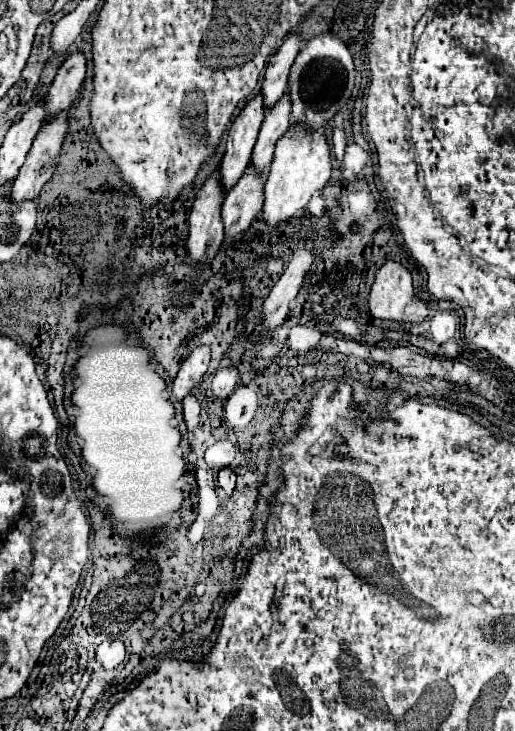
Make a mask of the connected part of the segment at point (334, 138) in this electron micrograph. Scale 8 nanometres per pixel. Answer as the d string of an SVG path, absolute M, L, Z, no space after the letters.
M333 129L333 135L331 135L331 143L333 143L333 149L335 149L335 159L341 163L343 161L343 153L345 153L345 133L341 129Z

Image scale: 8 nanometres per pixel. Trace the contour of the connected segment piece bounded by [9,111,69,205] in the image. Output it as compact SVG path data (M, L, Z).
M69 111L59 113L53 121L49 121L45 127L39 129L31 151L27 153L27 159L13 181L9 201L13 205L25 203L25 201L37 201L41 187L51 179L57 159L59 159L59 149L63 143L63 137L67 133L67 119Z

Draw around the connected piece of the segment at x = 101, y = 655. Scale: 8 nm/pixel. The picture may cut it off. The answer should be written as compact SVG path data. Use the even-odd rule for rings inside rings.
M103 641L97 647L97 661L107 669L115 669L117 665L121 665L125 659L125 647L123 643L115 643L115 641Z

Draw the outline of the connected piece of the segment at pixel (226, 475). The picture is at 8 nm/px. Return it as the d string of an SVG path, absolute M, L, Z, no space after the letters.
M221 469L217 479L219 479L219 487L225 491L225 495L233 495L233 491L235 491L235 473L231 469Z

